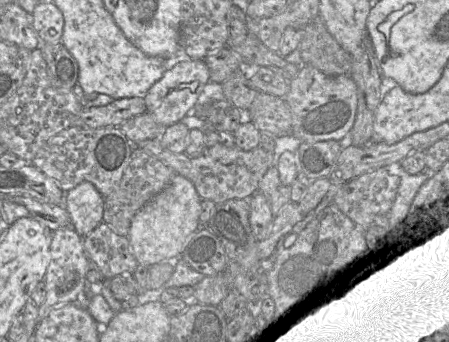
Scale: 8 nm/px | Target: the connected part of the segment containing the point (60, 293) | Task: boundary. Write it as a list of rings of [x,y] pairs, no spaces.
[[[64,227],[53,231],[50,244],[51,259],[47,267],[44,283],[46,286],[46,299],[38,308],[38,324],[48,316],[51,310],[67,305],[84,305],[88,282],[86,273],[90,260],[84,250],[84,240],[74,228]]]

